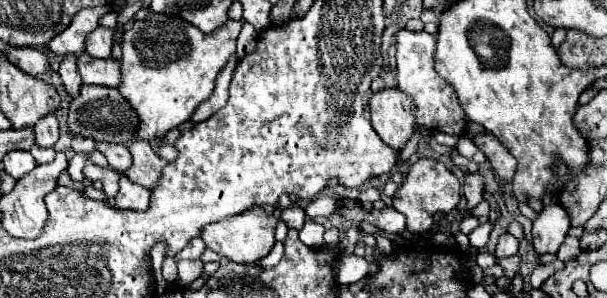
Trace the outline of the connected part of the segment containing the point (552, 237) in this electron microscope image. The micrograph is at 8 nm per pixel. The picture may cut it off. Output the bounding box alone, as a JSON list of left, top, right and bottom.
[532,203,570,253]

